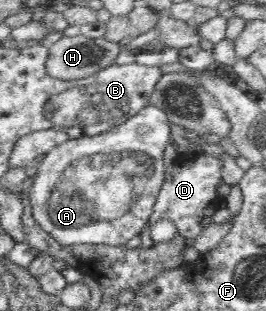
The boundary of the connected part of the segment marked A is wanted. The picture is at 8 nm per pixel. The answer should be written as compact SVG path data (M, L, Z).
M148 104L124 124L96 136L69 138L44 155L28 189L34 219L64 246L112 244L125 246L138 236L152 214L157 192L165 179L163 154L171 143L169 118L162 107Z

